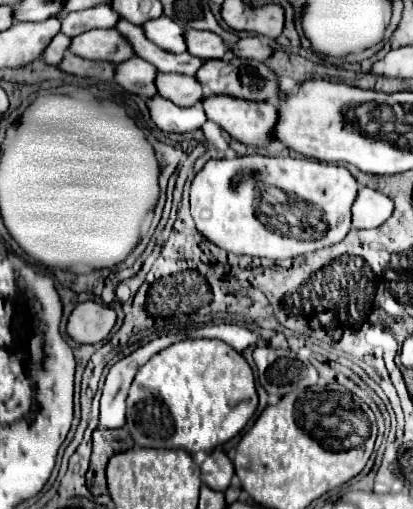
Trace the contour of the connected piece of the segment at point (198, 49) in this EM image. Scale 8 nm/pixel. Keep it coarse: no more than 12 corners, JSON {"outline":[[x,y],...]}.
{"outline":[[185,28],[187,52],[225,58],[229,46],[215,34]]}

